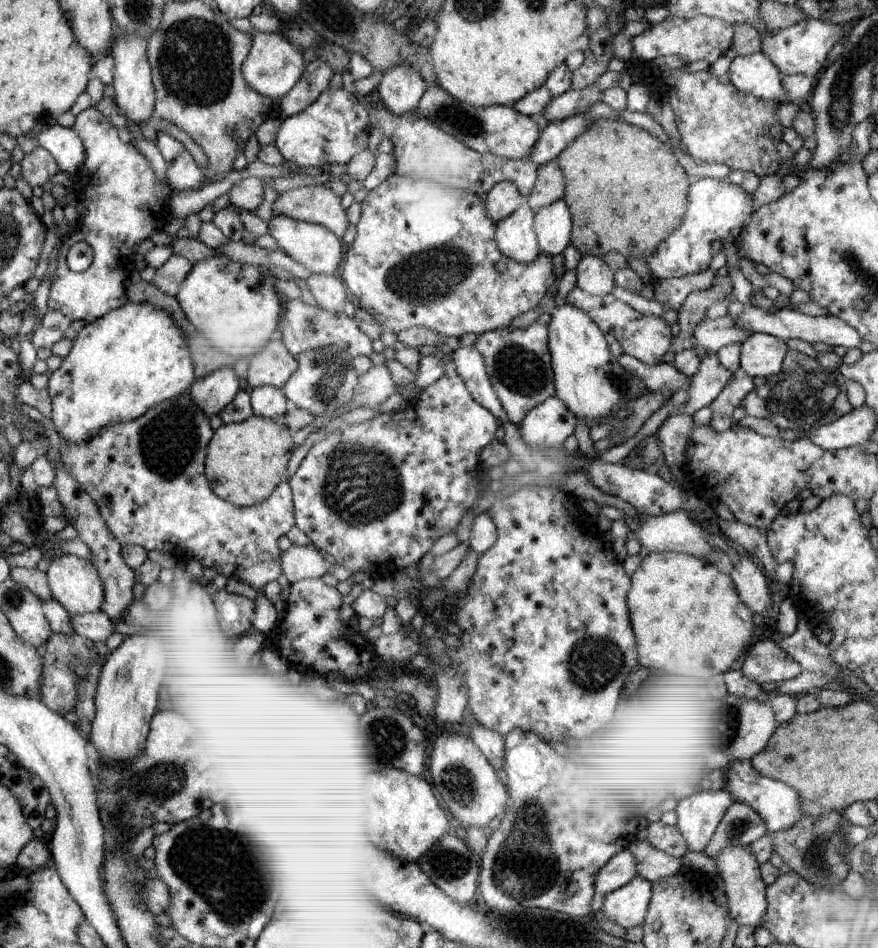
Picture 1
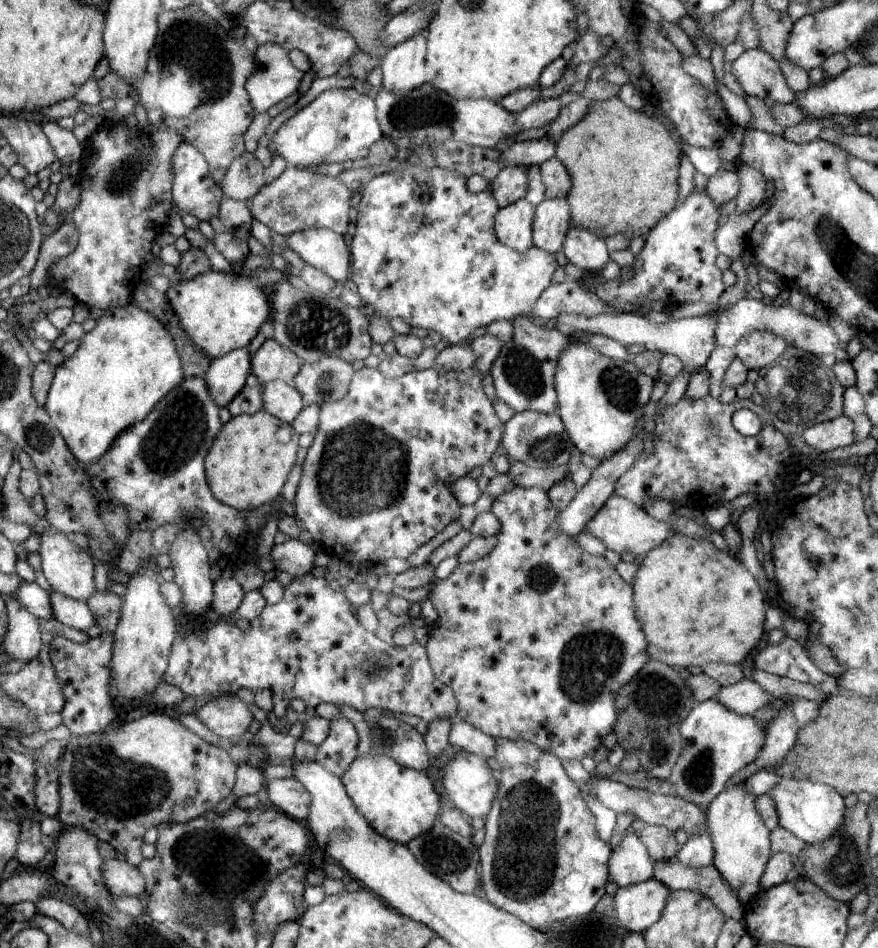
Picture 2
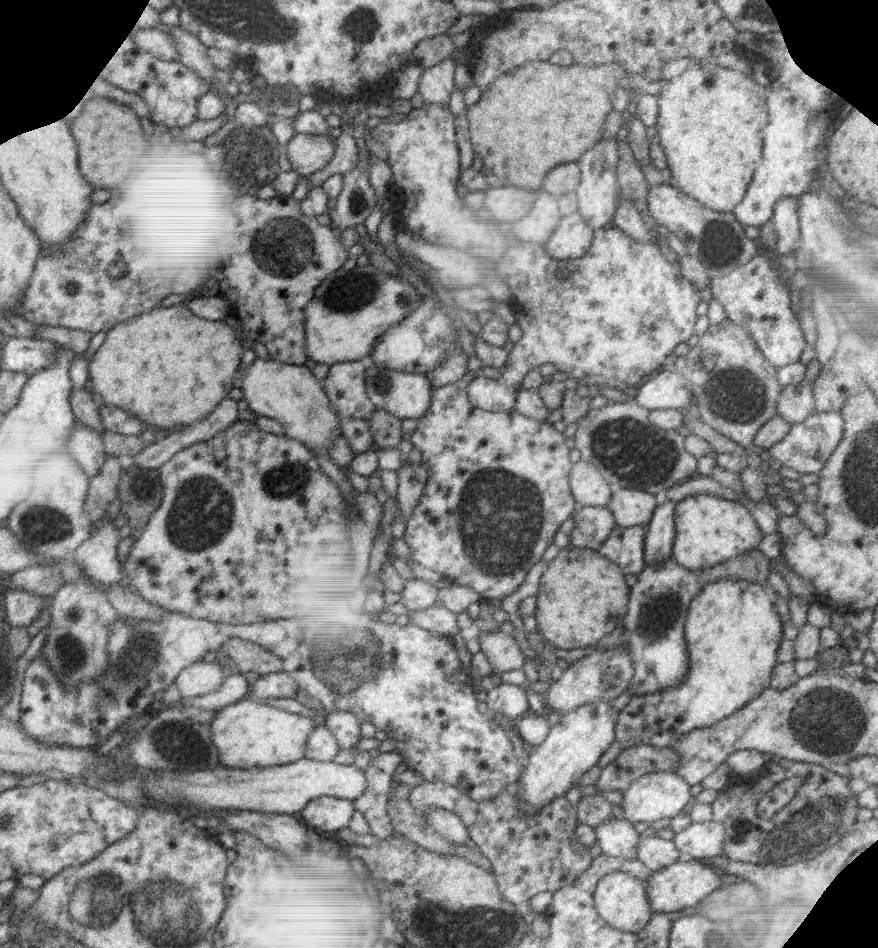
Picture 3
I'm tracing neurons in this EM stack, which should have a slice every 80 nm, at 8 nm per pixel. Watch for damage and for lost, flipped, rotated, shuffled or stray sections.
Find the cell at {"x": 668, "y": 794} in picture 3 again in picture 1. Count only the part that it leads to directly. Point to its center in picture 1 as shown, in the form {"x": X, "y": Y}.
{"x": 75, "y": 583}

